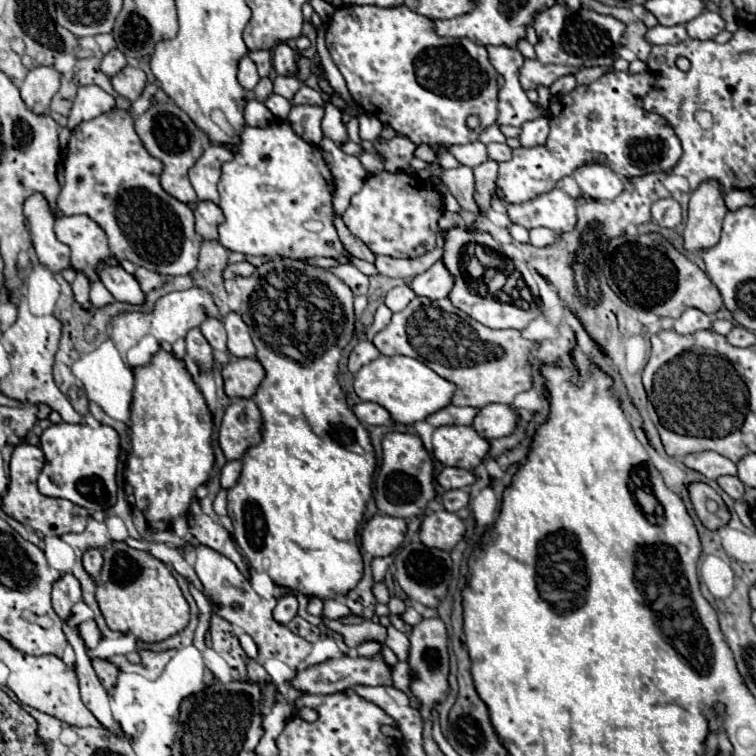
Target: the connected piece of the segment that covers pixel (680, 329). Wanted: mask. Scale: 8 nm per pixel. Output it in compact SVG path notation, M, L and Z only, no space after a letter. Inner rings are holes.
M688 308L684 310L684 314L674 322L674 330L678 334L694 334L698 330L708 330L714 322L714 316L704 314L696 308Z

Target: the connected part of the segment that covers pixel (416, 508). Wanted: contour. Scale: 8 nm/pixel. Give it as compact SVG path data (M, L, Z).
M390 432L382 440L382 466L376 476L376 506L382 514L396 518L420 516L426 510L426 502L434 498L434 466L430 454L424 450L420 436Z

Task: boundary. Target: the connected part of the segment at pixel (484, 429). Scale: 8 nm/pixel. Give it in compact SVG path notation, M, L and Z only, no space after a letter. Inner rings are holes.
M488 404L476 414L472 428L486 440L510 436L516 426L516 412L504 404Z

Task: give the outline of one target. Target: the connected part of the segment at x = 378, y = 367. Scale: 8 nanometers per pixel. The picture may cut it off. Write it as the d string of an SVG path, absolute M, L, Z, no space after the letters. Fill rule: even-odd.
M380 356L374 362L360 368L354 380L354 390L360 396L360 400L384 406L396 422L414 424L418 420L426 420L430 414L448 406L456 386L414 358Z

